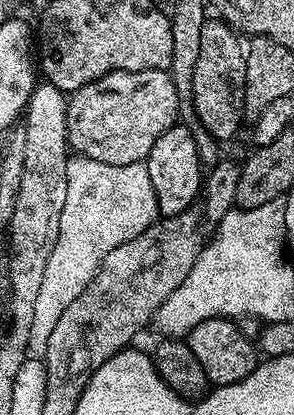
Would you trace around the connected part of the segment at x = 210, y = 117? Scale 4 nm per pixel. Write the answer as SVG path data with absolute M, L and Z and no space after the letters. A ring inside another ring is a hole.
M207 20L200 32L200 56L196 60L196 72L192 76L194 107L213 138L219 143L226 141L242 126L244 119L244 88L246 87L246 55L244 42L233 26L225 21Z

